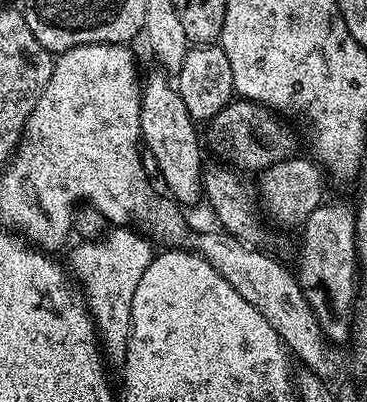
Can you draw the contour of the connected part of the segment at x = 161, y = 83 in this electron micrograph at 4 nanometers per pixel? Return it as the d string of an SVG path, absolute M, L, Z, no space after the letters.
M162 71L146 74L141 85L141 131L143 132L142 144L146 152L157 159L159 168L158 176L167 184L167 189L172 198L180 206L195 205L204 200L203 170L205 160L199 150L201 133L198 133L197 122L186 110L185 103L176 86L169 80L168 74Z

